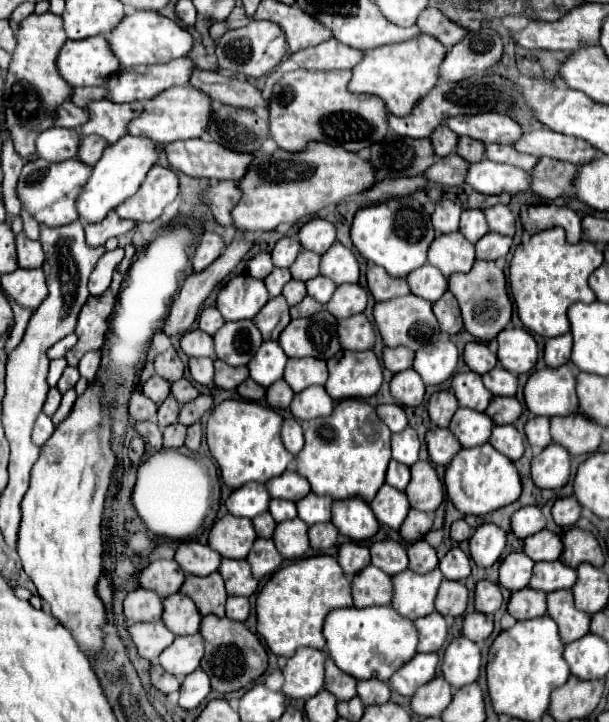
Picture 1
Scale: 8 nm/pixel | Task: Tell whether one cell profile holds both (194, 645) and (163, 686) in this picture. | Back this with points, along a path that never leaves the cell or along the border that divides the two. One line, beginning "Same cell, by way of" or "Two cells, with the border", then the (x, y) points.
Two cells, with the border (157, 661), (163, 666), (163, 669), (166, 670), (166, 672), (173, 674), (174, 676), (176, 676), (176, 678), (179, 678), (181, 681)

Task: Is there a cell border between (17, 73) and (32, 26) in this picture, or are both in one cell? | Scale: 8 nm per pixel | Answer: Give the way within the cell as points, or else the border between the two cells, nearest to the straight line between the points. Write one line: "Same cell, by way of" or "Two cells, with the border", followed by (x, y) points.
Same cell, by way of (27, 50)

